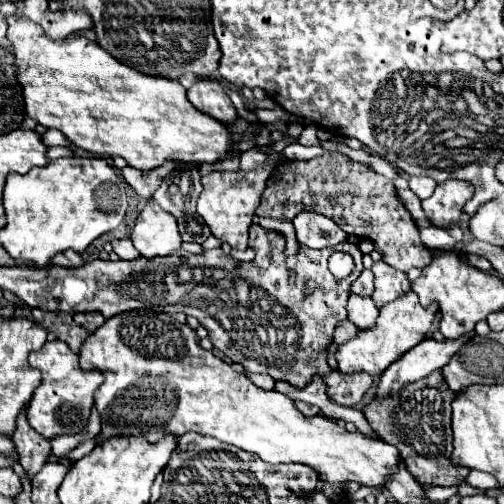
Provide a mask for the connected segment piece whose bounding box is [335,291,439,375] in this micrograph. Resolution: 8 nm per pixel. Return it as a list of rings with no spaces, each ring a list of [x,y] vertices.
[[[407,291],[407,293],[403,293],[403,297],[397,297],[389,305],[383,305],[379,309],[377,323],[371,329],[359,329],[353,339],[349,339],[337,347],[335,357],[339,363],[339,371],[343,371],[343,373],[367,371],[371,375],[385,371],[391,363],[395,363],[411,347],[415,347],[417,343],[421,343],[425,339],[437,311],[439,311],[439,307],[435,303],[429,307],[423,307],[419,303],[419,297],[413,291]]]

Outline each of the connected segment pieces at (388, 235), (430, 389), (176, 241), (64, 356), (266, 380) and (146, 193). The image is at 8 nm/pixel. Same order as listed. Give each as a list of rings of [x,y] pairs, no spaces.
[[[323,153],[321,157],[309,159],[309,161],[279,161],[267,181],[267,187],[261,195],[261,205],[257,207],[257,215],[259,217],[271,217],[271,219],[281,219],[281,221],[293,221],[295,215],[299,215],[301,211],[311,211],[311,213],[319,213],[323,217],[333,219],[347,235],[355,235],[361,239],[369,239],[373,241],[375,249],[381,253],[383,261],[399,271],[409,271],[413,267],[423,269],[431,263],[433,255],[431,251],[421,245],[419,241],[419,229],[411,217],[411,213],[407,211],[407,207],[403,205],[403,201],[399,199],[393,181],[385,179],[383,175],[375,173],[369,165],[365,163],[355,163],[351,159],[347,159],[345,155],[339,153]]]
[[[435,371],[419,381],[405,385],[399,393],[393,393],[385,399],[375,399],[361,409],[367,423],[375,433],[391,443],[403,453],[403,461],[409,473],[423,485],[457,485],[465,480],[470,470],[466,467],[451,465],[451,401],[455,393],[447,389],[441,371]]]
[[[153,199],[139,213],[131,241],[135,249],[147,259],[157,255],[171,255],[181,247],[181,235],[175,217],[161,209]]]
[[[59,339],[47,341],[39,351],[33,351],[29,355],[29,363],[41,369],[41,385],[35,389],[27,409],[27,419],[31,427],[35,427],[37,433],[41,433],[47,439],[63,433],[81,433],[87,425],[89,411],[93,407],[93,393],[103,383],[103,375],[97,369],[83,371],[79,367],[77,353],[73,353],[69,345]]]
[[[248,371],[244,372],[253,383],[265,390],[274,390],[274,379],[267,374],[254,374]]]
[[[167,163],[167,165],[161,165],[159,169],[151,169],[149,173],[143,173],[143,171],[137,171],[133,167],[125,167],[121,171],[123,179],[137,191],[137,195],[141,195],[143,199],[151,199],[153,193],[159,189],[161,181],[173,171],[173,163]]]

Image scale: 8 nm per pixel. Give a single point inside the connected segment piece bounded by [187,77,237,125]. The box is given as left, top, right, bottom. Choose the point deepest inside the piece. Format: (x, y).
(207, 95)

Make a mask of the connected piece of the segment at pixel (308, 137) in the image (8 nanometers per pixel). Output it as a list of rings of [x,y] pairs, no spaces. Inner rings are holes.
[[[307,123],[307,125],[305,125],[305,129],[303,129],[303,133],[301,133],[297,141],[299,141],[301,145],[319,145],[317,130],[318,127],[315,127],[315,123]]]

